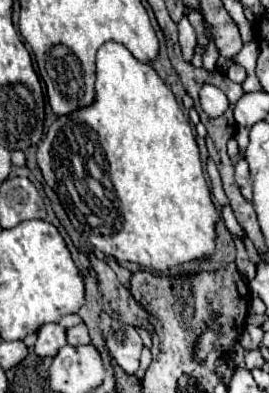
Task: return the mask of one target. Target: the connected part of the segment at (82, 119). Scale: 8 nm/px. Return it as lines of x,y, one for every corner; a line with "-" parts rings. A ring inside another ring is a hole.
103,43
99,53
97,53
97,101
81,111
75,111
73,115
65,115
61,119
55,119
53,125
49,127
49,131
45,133
45,137
39,143
37,149
37,163
41,167
43,179
45,183
57,193
61,205
65,207
73,227
87,237
87,241
103,251
105,255
115,257
117,261
131,261
131,263
139,263
143,265
147,271
157,273
157,275
167,275
171,269
183,265
183,263
191,263
197,259
207,259
215,253
215,241
217,241
217,231
215,225
219,221
219,213
215,211
213,199
211,199
211,191
207,187
205,175
203,175
203,165
199,159
199,149
197,149
197,141
195,135
191,131
189,119
183,115
183,111
179,109
171,89
161,81
161,77
155,73
155,69
151,65
145,65
141,61
137,61
121,43

